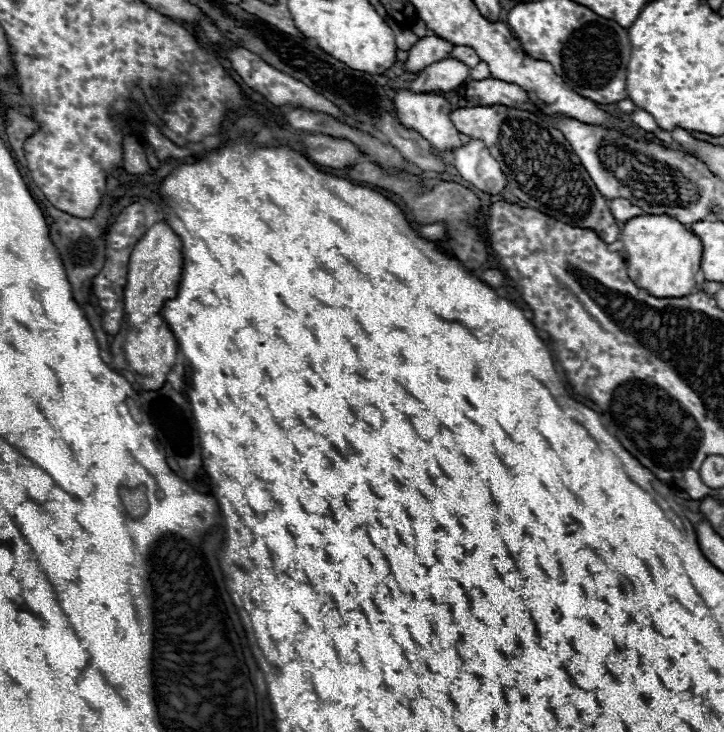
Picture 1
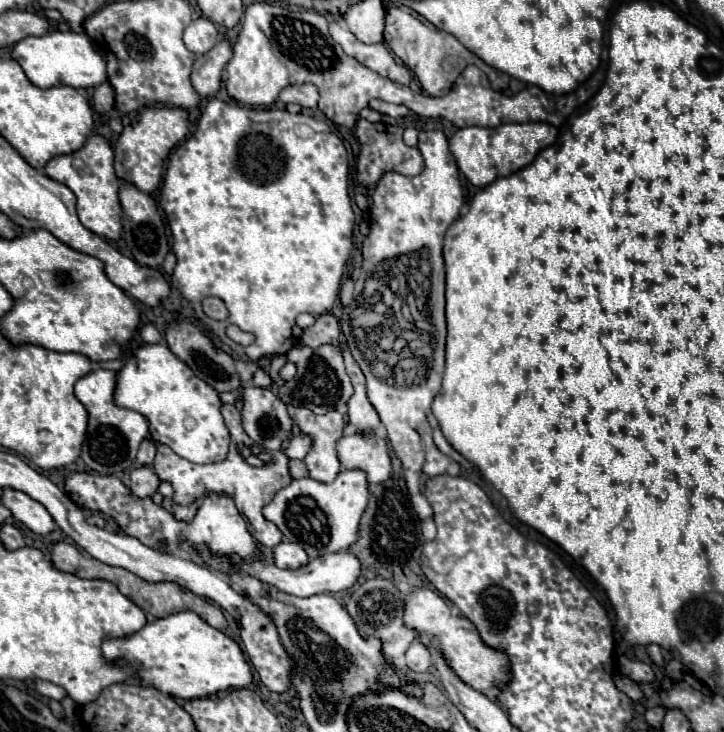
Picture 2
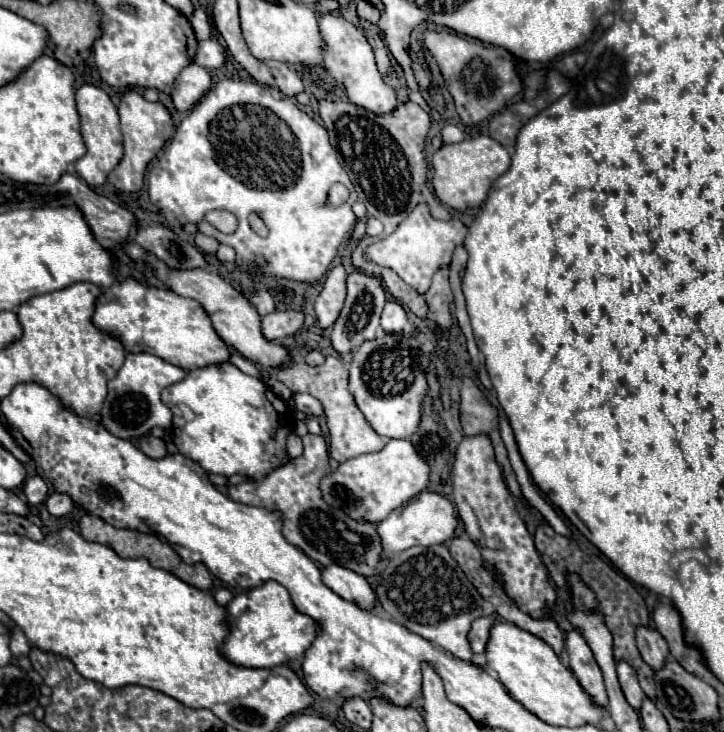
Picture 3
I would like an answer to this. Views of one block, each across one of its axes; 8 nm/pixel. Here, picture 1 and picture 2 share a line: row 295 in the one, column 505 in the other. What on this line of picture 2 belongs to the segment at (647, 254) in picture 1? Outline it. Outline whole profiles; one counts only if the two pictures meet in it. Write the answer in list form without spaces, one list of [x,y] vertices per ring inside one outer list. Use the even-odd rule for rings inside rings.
[[[418,590],[412,596],[406,598],[406,614],[404,614],[404,622],[410,628],[416,628],[422,632],[422,640],[424,636],[430,638],[430,646],[432,648],[440,648],[448,660],[448,664],[452,666],[452,670],[466,682],[470,684],[474,690],[490,690],[490,688],[506,688],[510,678],[512,678],[512,668],[510,668],[510,658],[504,650],[492,648],[488,646],[482,638],[478,628],[464,618],[462,614],[452,614],[446,600],[434,592],[434,590]]]

